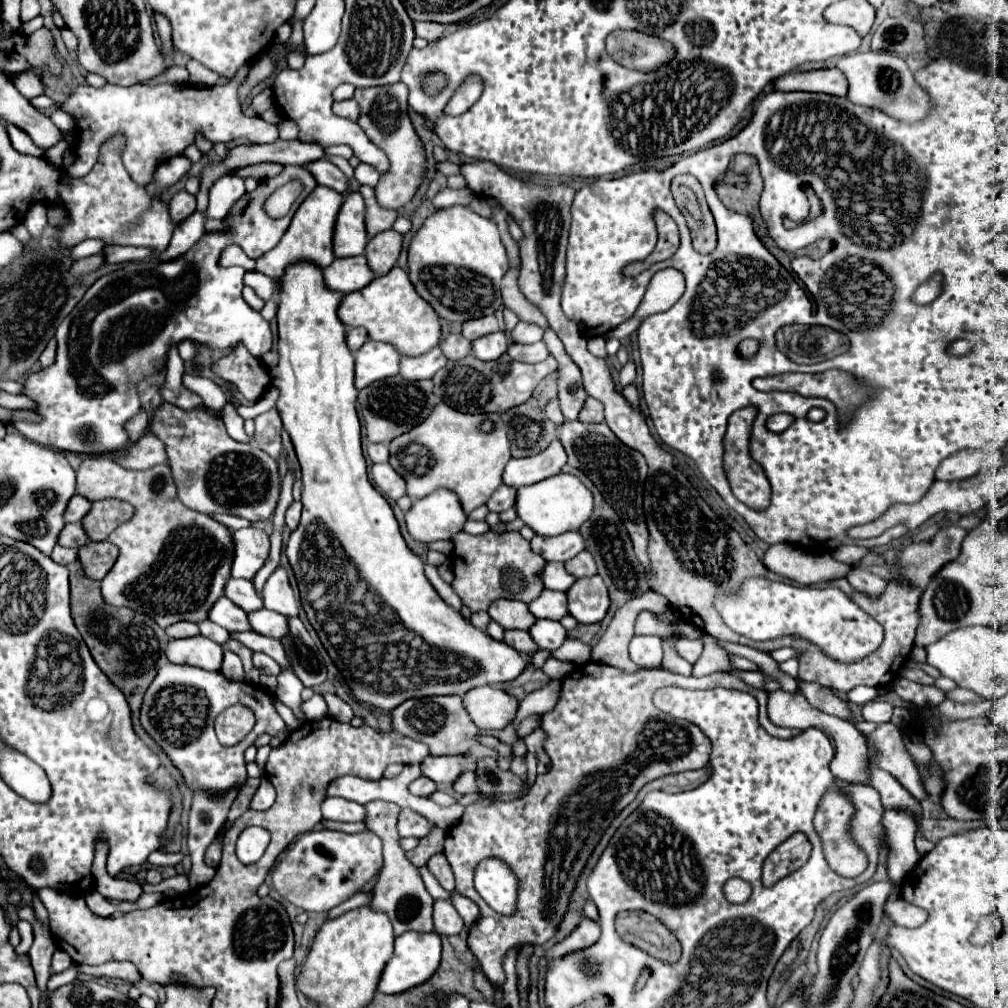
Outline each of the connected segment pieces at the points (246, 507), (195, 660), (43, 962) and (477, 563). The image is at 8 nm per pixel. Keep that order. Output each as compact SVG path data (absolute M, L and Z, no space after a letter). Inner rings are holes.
M162 403L154 409L154 421L146 435L154 433L166 445L168 467L178 489L180 501L200 513L230 513L248 521L272 517L278 495L278 463L256 445L234 441L220 419L204 413L204 409L176 409Z
M202 635L172 639L166 647L166 657L170 663L192 665L206 671L220 671L222 667L222 647Z
M30 905L26 907L20 907L18 909L18 917L28 921L34 929L34 945L30 947L28 951L28 957L32 961L32 967L34 967L34 973L36 973L36 983L40 987L40 991L44 993L46 991L46 983L52 975L52 967L50 967L50 961L52 961L52 953L56 951L56 941L48 929L46 923L42 923L34 909Z
M464 531L456 533L452 537L454 551L452 551L452 569L454 569L454 581L452 589L458 593L462 603L470 607L470 611L488 609L488 605L500 597L504 599L518 599L524 603L534 601L544 585L540 581L540 571L544 567L544 559L536 553L532 553L530 543L520 537L520 533L506 531L506 533L482 533L482 535L468 535ZM462 539L470 539L466 543L458 543Z

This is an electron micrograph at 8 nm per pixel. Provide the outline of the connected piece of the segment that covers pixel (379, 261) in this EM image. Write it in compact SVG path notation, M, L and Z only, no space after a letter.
M384 231L378 233L376 237L372 237L366 245L366 259L368 259L368 267L376 273L376 275L386 275L398 261L402 249L402 235L396 231Z

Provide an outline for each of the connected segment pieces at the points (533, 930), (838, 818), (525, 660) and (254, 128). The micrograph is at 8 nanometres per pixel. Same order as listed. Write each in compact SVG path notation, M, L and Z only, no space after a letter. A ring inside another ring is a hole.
M596 661L578 665L568 677L562 679L562 689L556 707L542 715L540 727L546 733L544 749L550 757L554 757L550 771L546 775L538 775L528 795L522 799L500 801L492 795L486 795L490 803L476 801L468 805L464 809L462 819L448 831L444 841L444 855L456 877L456 889L480 907L480 919L468 931L468 949L482 963L484 973L494 985L502 985L506 979L502 971L502 957L508 949L512 949L514 945L536 945L552 939L586 859L590 857L592 849L596 847L612 819L628 803L632 803L636 793L648 781L654 781L658 777L702 769L708 765L712 743L700 731L700 727L684 719L674 719L656 709L652 703L654 691L664 687L664 681L680 679L680 675L666 669L640 669L636 673L628 673L624 669ZM488 857L506 861L508 867L516 873L518 901L514 913L510 915L496 913L476 893L472 885L476 865Z
M828 793L828 797L824 797L824 801L816 813L816 831L822 837L826 861L836 873L840 873L844 877L855 877L861 874L868 865L866 855L848 837L848 821L850 821L852 813L854 813L852 805L840 793Z
M310 263L290 265L278 291L280 361L270 371L270 377L272 385L280 391L276 409L296 449L304 485L302 519L298 529L292 531L284 551L294 569L306 617L334 665L344 675L352 697L362 705L392 711L408 699L464 695L468 689L486 683L516 679L530 665L530 655L522 655L504 641L492 639L464 619L460 611L442 601L424 575L424 563L406 547L392 507L368 481L356 413L358 389L354 387L354 355L344 341L346 327L336 315L342 293L330 291L324 285L322 271Z
M242 65L232 79L224 85L212 87L192 87L192 85L104 85L100 89L90 85L80 85L72 91L68 101L62 105L76 121L76 143L74 143L74 165L66 169L72 177L82 177L88 173L100 155L100 145L104 141L122 135L124 149L122 161L130 177L146 187L152 181L152 175L160 163L174 155L182 155L184 149L194 143L194 133L200 131L212 143L226 143L236 137L246 137L250 143L270 143L278 139L276 125L266 123L264 119L244 117L238 101L238 89L246 81L250 65Z

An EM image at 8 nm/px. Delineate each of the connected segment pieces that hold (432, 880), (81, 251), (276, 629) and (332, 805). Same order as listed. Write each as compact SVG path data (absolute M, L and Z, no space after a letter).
M424 865L424 867L420 867L420 875L422 875L422 879L424 879L424 883L426 883L426 889L428 889L428 893L434 897L434 899L450 899L450 893L448 891L444 891L442 887L440 887L440 883L436 881L436 877L430 873L430 869Z
M86 239L86 241L78 243L78 245L74 245L74 249L70 251L70 257L72 257L74 261L78 261L78 259L84 259L84 257L90 257L90 255L100 253L102 247L104 247L104 241L98 241L98 239Z
M262 607L258 611L252 611L248 615L248 621L252 625L252 631L256 631L260 635L266 635L266 637L280 639L280 637L284 637L288 633L286 617L276 613L276 611L270 611L266 607Z
M326 799L322 805L322 815L324 819L332 819L332 821L364 821L364 807L348 801L348 799Z

